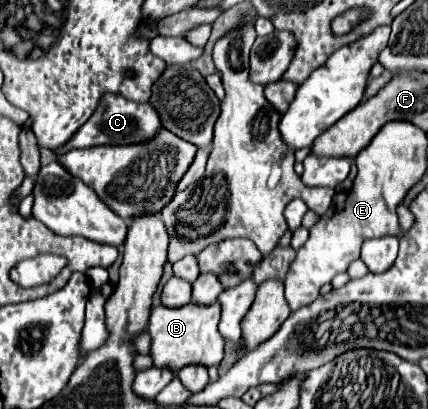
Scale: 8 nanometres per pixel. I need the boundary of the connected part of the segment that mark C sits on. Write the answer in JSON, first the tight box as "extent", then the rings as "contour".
{"extent":[62,92,162,154],"contour":[[[108,92],[102,96],[102,100],[98,102],[98,108],[86,120],[86,124],[82,124],[82,128],[78,128],[78,132],[72,136],[72,140],[68,140],[62,146],[62,154],[66,154],[68,150],[74,150],[74,148],[90,148],[90,146],[102,146],[102,144],[132,144],[138,140],[142,142],[142,140],[152,138],[160,126],[162,124],[160,124],[158,112],[154,110],[154,106],[150,102],[138,104],[124,96]]]}

